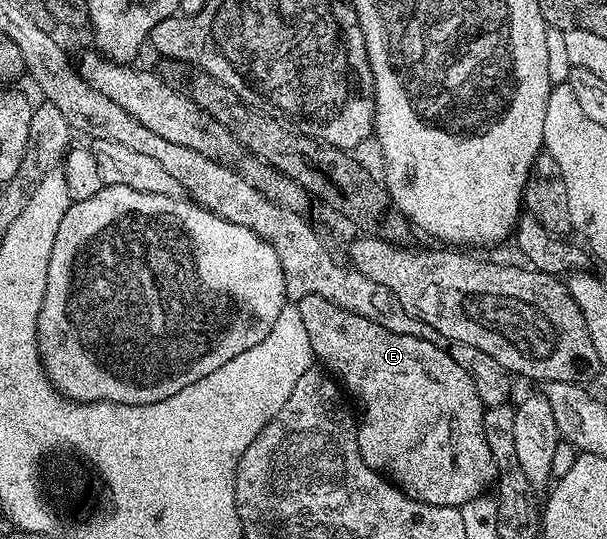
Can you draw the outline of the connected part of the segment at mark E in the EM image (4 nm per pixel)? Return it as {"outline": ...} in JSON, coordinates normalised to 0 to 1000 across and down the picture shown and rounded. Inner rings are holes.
{"outline":[[[506,549],[491,558],[491,568],[509,618],[514,662],[524,673],[527,668],[534,675],[527,677],[573,729],[585,733],[583,748],[595,774],[588,787],[588,827],[595,850],[614,874],[636,883],[687,931],[755,944],[797,918],[802,904],[817,896],[812,835],[806,835],[806,820],[799,820],[799,751],[786,731],[779,701],[735,646],[722,646],[713,635],[674,620],[647,620],[647,612],[634,612],[634,605],[621,605],[621,597],[608,597],[608,590],[595,590],[595,583],[582,583],[527,549]]]}

